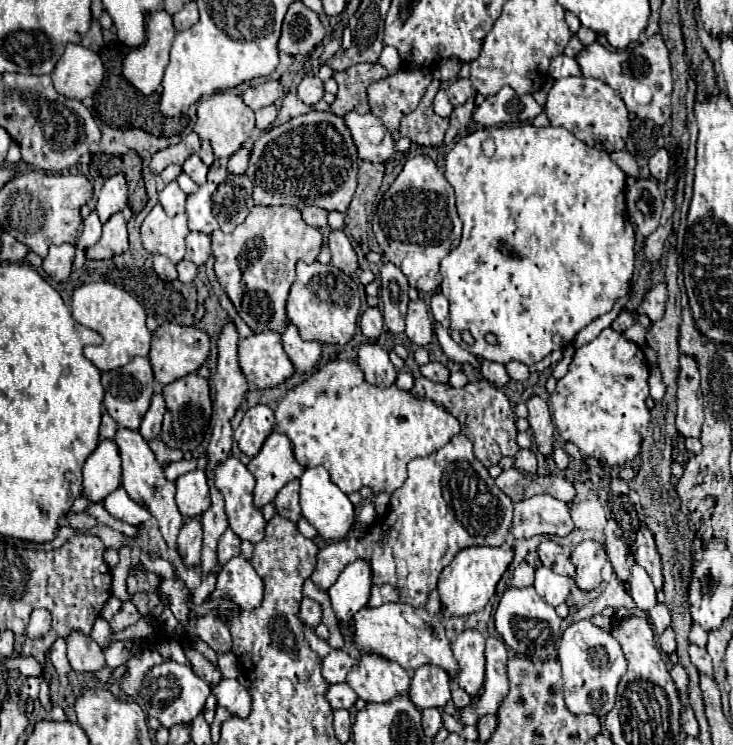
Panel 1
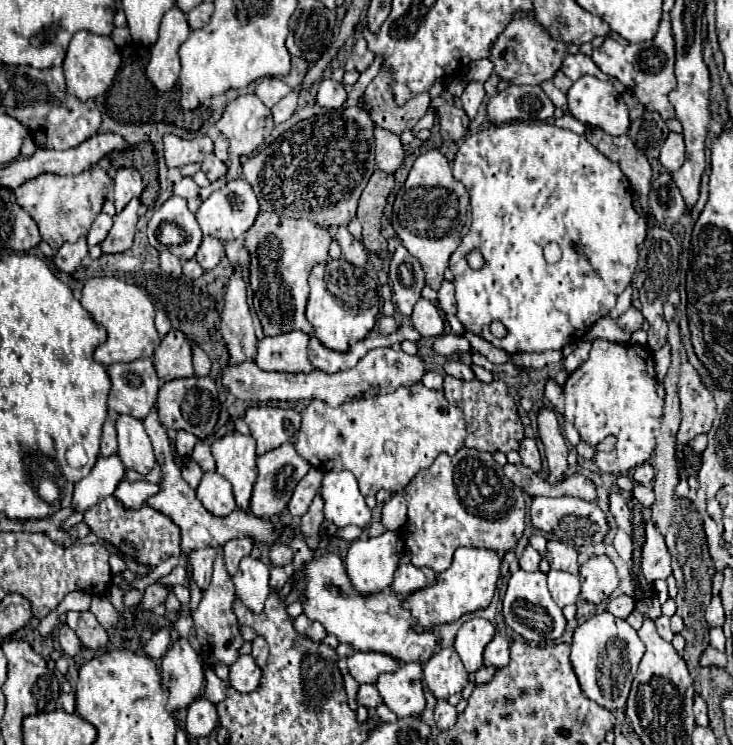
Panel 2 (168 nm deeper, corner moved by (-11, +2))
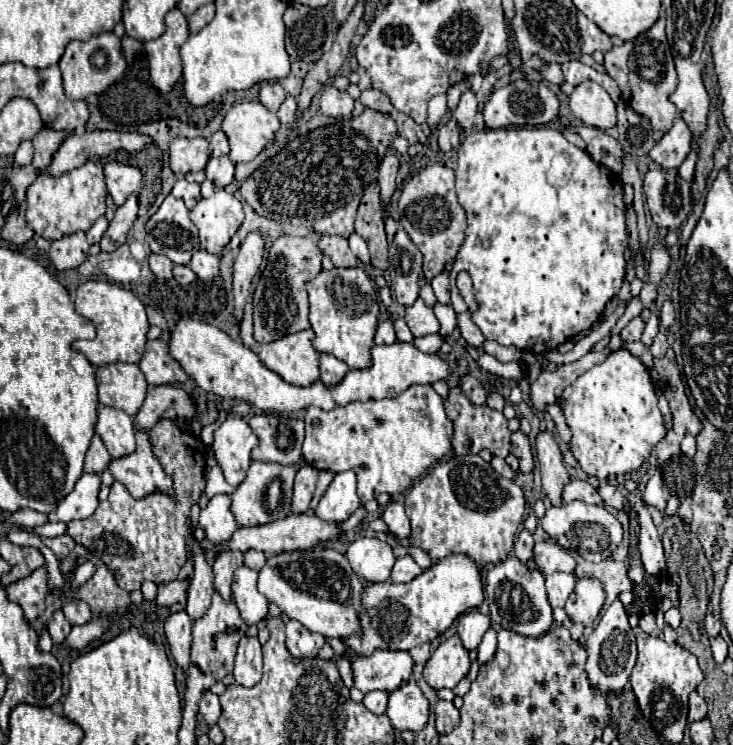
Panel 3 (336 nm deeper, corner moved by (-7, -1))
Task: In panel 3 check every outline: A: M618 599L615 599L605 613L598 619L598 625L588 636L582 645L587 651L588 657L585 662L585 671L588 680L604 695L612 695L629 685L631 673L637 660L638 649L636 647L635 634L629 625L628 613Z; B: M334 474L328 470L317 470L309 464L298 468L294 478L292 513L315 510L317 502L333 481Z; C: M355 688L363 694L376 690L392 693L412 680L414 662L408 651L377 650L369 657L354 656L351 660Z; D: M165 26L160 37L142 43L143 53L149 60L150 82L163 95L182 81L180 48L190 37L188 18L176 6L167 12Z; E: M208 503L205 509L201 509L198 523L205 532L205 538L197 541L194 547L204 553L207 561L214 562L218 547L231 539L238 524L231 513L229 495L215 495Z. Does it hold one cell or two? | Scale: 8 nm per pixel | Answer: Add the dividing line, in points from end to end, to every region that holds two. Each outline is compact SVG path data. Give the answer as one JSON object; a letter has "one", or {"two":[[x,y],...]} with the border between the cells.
{"A":"one","B":{"two":[[318,470],[314,494],[310,500],[310,510]]},"C":"one","D":"one","E":"one"}

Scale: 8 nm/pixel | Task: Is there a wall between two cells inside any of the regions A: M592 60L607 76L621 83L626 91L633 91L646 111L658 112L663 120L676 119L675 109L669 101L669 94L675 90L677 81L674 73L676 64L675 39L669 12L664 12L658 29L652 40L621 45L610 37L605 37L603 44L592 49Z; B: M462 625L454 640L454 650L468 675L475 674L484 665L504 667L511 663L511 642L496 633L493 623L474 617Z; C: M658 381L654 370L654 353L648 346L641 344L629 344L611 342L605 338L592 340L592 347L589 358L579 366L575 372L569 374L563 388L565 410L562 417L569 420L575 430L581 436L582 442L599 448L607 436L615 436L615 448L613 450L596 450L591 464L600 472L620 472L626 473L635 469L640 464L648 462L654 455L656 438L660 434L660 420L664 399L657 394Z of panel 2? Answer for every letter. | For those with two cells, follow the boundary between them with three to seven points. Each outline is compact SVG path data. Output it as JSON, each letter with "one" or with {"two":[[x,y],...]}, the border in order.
{"A":"one","B":{"two":[[496,633],[484,649],[483,662],[485,664]]},"C":"one"}

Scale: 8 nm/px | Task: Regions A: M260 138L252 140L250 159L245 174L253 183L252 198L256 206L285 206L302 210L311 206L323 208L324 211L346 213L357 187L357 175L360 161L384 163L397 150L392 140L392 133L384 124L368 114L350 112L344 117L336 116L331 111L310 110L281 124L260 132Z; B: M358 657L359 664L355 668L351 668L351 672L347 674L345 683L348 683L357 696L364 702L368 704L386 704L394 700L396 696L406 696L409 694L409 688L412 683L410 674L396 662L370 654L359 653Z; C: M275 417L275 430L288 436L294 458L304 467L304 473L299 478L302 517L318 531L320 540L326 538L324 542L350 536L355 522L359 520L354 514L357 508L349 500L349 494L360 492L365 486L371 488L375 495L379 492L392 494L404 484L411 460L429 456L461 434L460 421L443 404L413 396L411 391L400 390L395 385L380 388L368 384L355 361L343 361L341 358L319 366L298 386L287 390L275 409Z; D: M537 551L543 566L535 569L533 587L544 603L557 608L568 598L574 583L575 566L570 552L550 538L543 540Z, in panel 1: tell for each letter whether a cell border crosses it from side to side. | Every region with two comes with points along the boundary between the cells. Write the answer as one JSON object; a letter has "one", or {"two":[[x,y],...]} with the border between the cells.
{"A":{"two":[[344,117],[343,120],[349,129],[360,160]]},"B":"one","C":{"two":[[304,469],[314,465],[321,465],[329,473],[330,478],[347,495]]},"D":{"two":[[543,565],[562,575],[572,577]]}}

